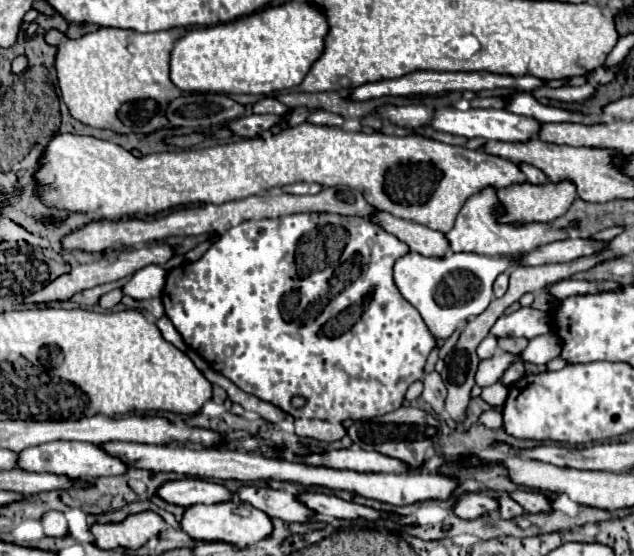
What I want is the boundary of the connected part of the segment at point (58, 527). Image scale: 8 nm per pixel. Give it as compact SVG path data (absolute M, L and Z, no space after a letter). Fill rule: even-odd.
M48 510L48 514L44 514L44 518L40 518L40 524L42 524L46 536L64 536L64 534L68 534L66 518L58 510Z

